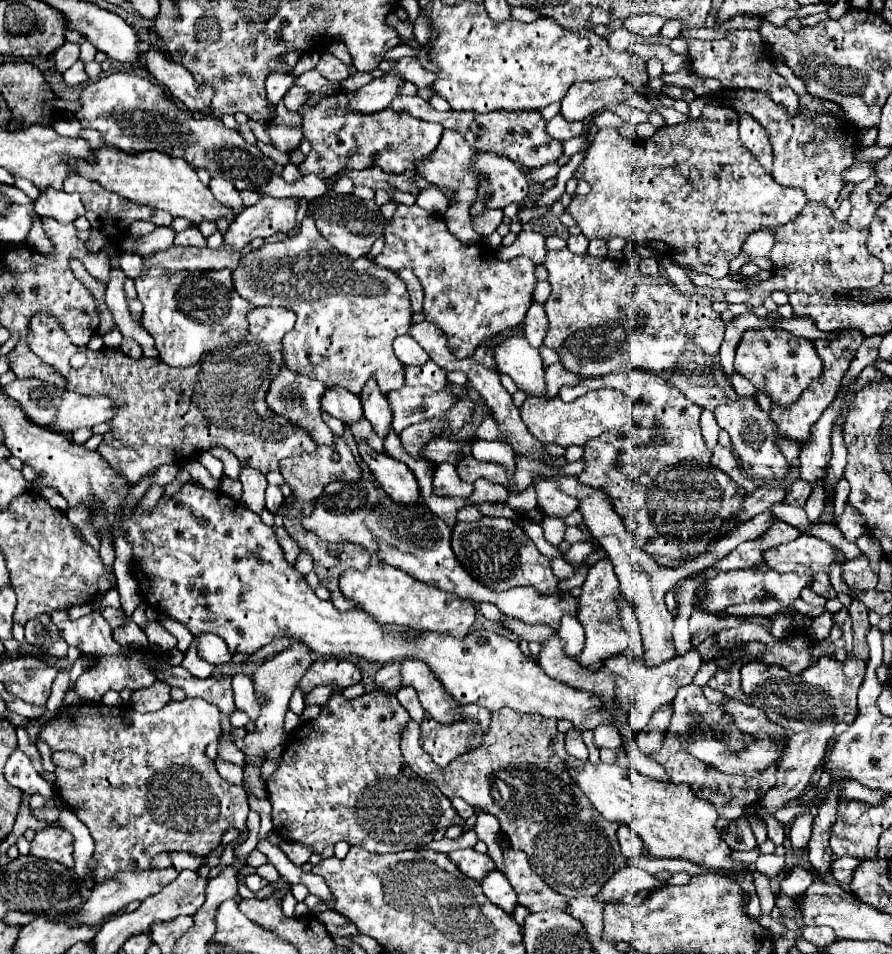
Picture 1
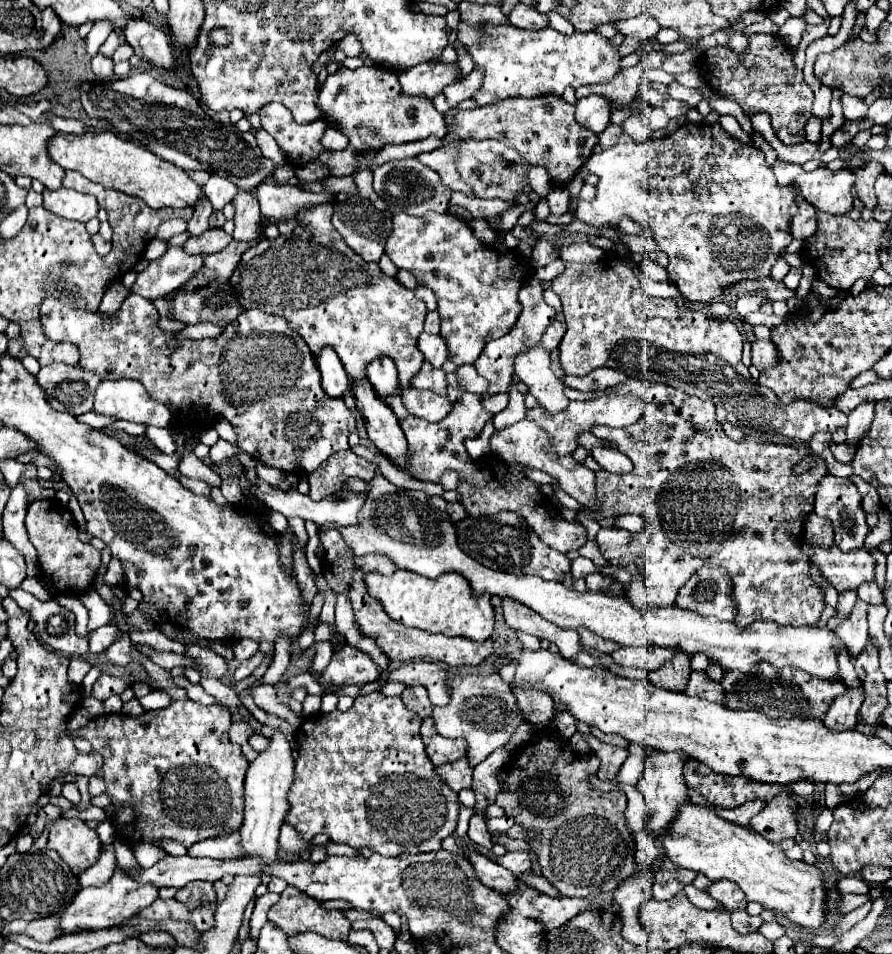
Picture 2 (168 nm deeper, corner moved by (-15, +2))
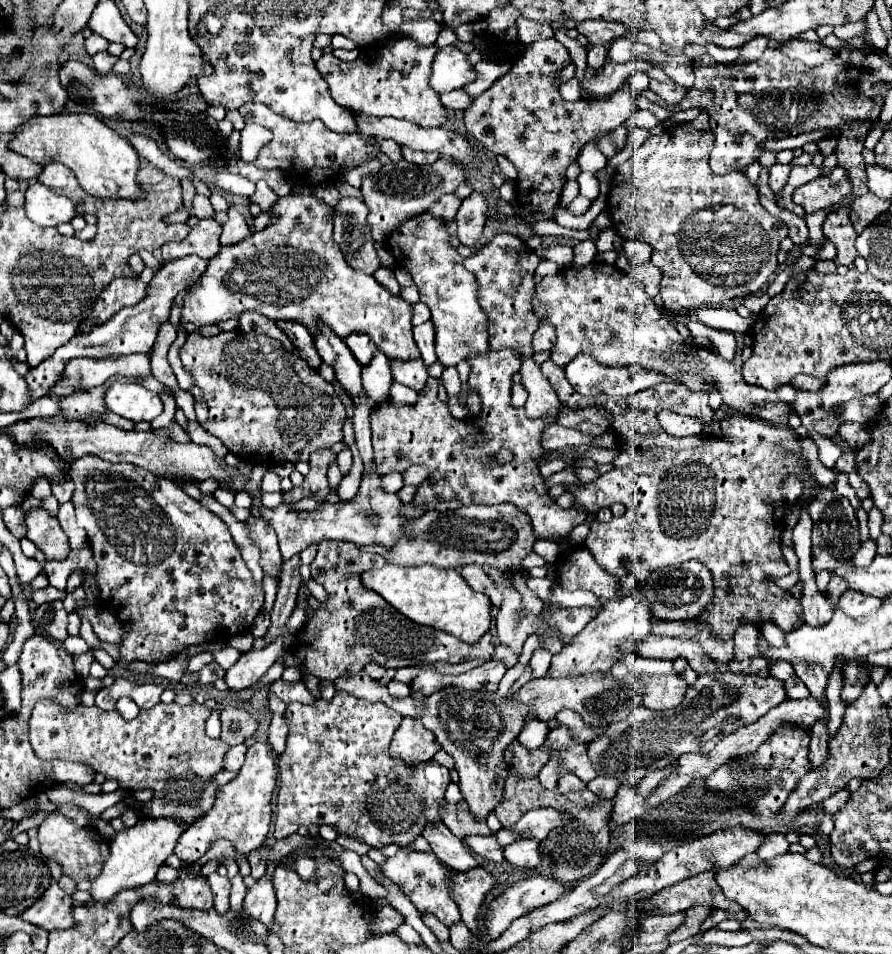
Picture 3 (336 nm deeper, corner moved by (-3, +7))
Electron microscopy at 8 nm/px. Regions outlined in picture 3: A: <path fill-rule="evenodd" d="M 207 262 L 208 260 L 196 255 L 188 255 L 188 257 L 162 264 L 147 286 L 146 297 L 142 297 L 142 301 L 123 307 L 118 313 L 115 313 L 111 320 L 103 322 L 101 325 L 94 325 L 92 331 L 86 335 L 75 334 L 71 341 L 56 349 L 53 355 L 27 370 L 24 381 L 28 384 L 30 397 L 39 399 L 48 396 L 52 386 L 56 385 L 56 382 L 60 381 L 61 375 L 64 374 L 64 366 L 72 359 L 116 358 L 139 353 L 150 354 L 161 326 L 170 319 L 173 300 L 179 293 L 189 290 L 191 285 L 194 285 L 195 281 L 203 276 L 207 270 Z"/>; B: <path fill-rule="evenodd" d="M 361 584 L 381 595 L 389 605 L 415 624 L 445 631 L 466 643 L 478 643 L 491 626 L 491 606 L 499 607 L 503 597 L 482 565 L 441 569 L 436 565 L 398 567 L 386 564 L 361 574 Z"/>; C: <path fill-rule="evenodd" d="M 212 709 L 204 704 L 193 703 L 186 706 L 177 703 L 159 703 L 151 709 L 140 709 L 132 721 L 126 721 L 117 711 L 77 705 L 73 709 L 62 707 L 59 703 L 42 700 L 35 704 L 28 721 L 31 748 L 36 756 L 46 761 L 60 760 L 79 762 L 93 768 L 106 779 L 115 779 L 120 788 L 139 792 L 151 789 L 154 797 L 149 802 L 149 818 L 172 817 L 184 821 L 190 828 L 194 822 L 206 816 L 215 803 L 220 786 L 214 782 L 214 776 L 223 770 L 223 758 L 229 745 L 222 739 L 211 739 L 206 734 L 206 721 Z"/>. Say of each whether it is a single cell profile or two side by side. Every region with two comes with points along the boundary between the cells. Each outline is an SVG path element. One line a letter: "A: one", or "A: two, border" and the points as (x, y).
A: one
B: two, border (458, 569), (458, 574), (472, 588), (482, 592), (492, 604)
C: one

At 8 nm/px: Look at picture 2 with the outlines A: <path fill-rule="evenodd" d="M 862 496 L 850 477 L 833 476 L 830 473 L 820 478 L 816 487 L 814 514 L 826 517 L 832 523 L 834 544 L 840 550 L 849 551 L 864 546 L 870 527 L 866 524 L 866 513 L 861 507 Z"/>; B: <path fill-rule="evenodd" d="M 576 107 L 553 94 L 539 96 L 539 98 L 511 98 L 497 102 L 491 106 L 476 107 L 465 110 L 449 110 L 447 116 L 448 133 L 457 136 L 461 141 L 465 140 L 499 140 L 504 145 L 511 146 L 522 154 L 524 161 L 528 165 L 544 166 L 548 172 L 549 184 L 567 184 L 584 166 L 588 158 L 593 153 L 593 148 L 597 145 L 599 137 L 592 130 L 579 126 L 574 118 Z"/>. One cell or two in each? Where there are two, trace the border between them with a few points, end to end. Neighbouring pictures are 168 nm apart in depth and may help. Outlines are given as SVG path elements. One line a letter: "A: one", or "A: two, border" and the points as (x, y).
A: one
B: one

